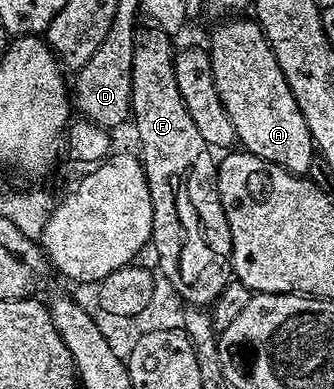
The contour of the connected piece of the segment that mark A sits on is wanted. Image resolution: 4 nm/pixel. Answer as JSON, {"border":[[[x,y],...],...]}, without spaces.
{"border":[[[227,18],[211,32],[212,76],[217,94],[235,127],[235,139],[246,151],[281,166],[286,172],[307,174],[317,149],[311,142],[305,118],[277,66],[267,35],[254,19]]]}

